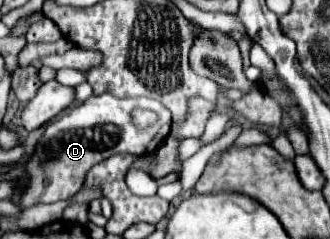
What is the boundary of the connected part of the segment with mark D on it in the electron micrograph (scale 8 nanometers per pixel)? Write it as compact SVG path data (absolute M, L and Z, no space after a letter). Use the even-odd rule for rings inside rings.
M112 95L90 97L88 101L80 103L64 111L62 115L54 117L46 125L46 133L36 145L32 157L28 157L26 173L28 173L28 189L22 193L18 205L30 207L36 203L56 203L62 199L74 197L86 179L86 173L100 161L116 155L116 153L130 153L130 155L144 155L158 149L164 143L166 135L170 133L170 111L158 105L158 121L148 129L138 129L132 121L132 109L140 107L142 101L136 99L116 99Z

